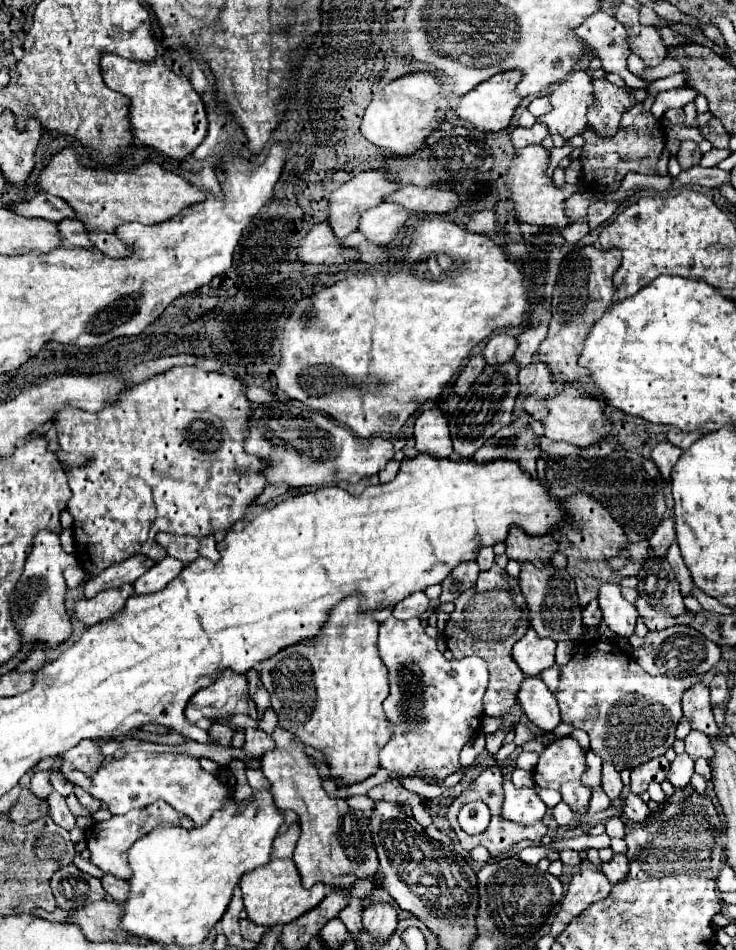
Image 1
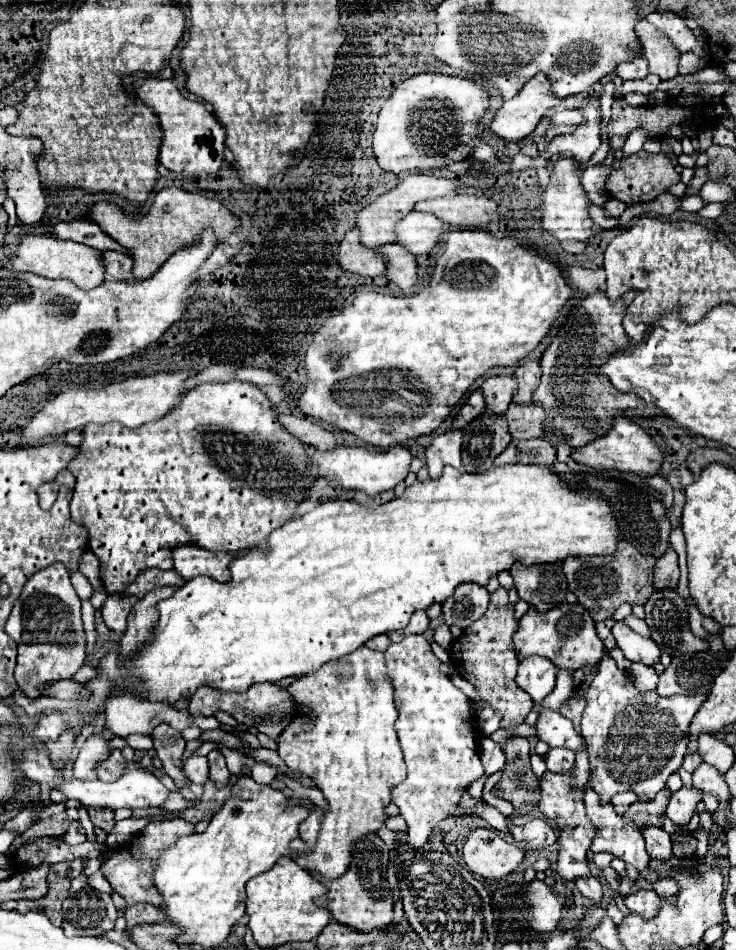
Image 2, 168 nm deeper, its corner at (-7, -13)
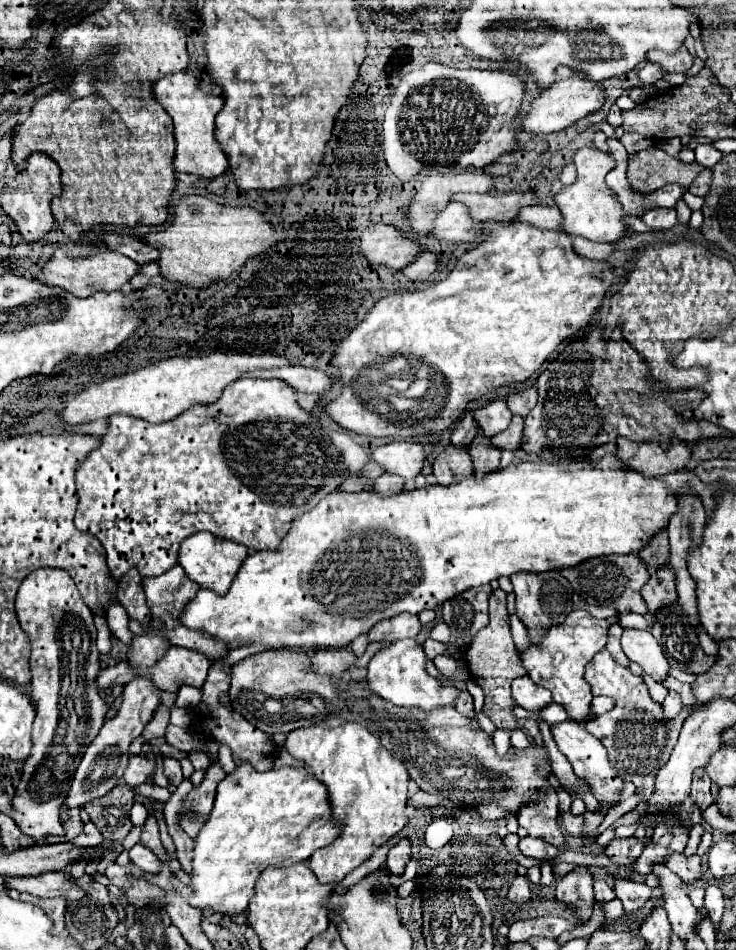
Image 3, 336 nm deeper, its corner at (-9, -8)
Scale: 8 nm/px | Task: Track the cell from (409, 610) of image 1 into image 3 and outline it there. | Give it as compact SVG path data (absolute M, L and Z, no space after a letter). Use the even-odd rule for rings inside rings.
M402 613L398 617L386 619L382 623L376 623L370 633L368 633L368 641L398 641L398 639L408 639L408 637L416 637L420 633L420 621L418 615L410 615L410 613Z

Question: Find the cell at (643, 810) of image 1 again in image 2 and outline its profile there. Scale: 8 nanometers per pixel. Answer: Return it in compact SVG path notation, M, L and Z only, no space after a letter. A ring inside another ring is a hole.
M644 826L642 836L646 840L646 850L652 858L668 860L672 856L672 840L664 828L648 828Z

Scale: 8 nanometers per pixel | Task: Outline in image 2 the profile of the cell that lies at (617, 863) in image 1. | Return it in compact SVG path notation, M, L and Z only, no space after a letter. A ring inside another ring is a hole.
M640 888L638 892L632 892L628 896L624 896L624 904L630 908L630 912L638 912L644 914L646 918L650 918L652 914L656 914L658 906L660 906L660 896L650 888Z

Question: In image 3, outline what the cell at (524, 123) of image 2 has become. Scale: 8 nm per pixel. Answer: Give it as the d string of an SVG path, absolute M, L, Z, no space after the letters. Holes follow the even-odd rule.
M558 67L556 77L558 77L556 83L552 87L548 87L546 91L542 91L542 95L534 99L532 109L524 115L522 127L532 135L564 131L566 127L574 125L576 121L584 119L586 115L600 111L606 101L606 89L602 83L592 81L586 75L582 75L570 67Z

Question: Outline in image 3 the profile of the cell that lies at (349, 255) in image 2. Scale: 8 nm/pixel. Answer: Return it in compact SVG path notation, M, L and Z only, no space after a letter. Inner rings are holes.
M384 223L366 229L362 241L366 241L366 259L372 265L388 265L394 269L404 269L424 251L418 241L402 235L398 227Z

